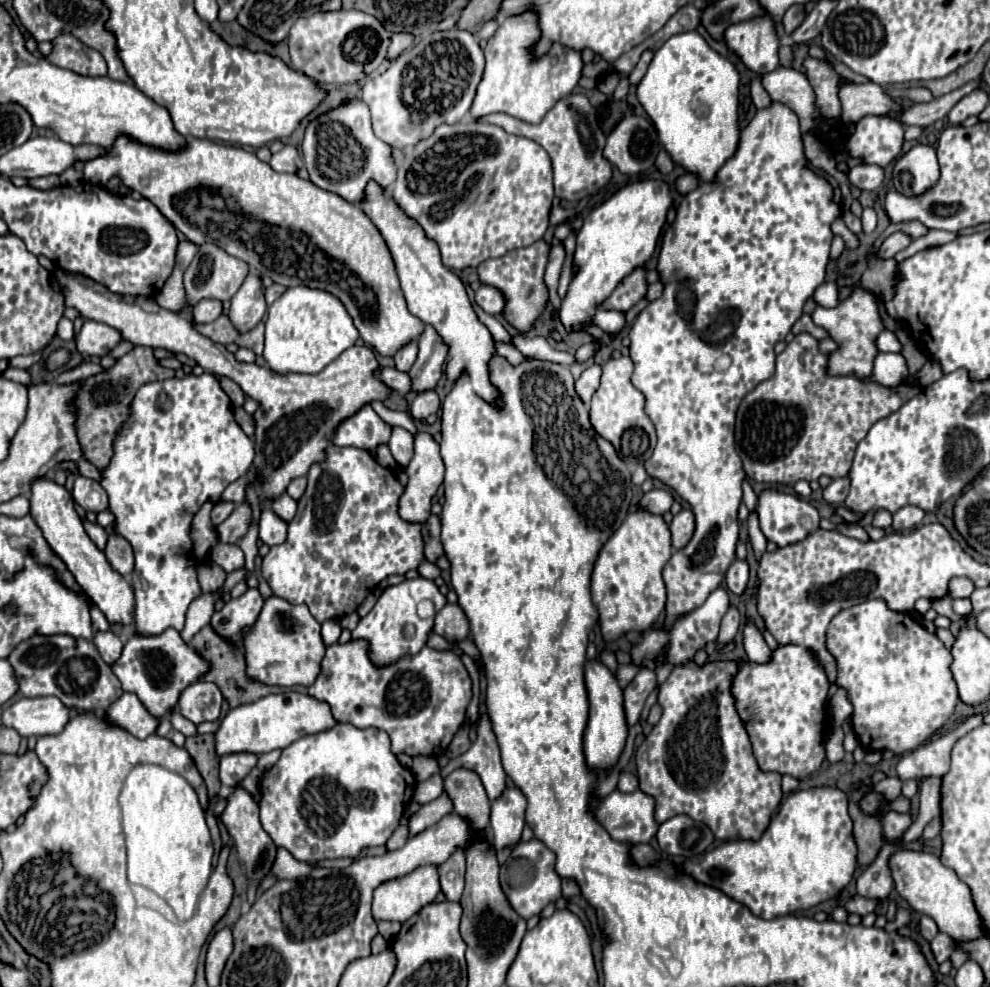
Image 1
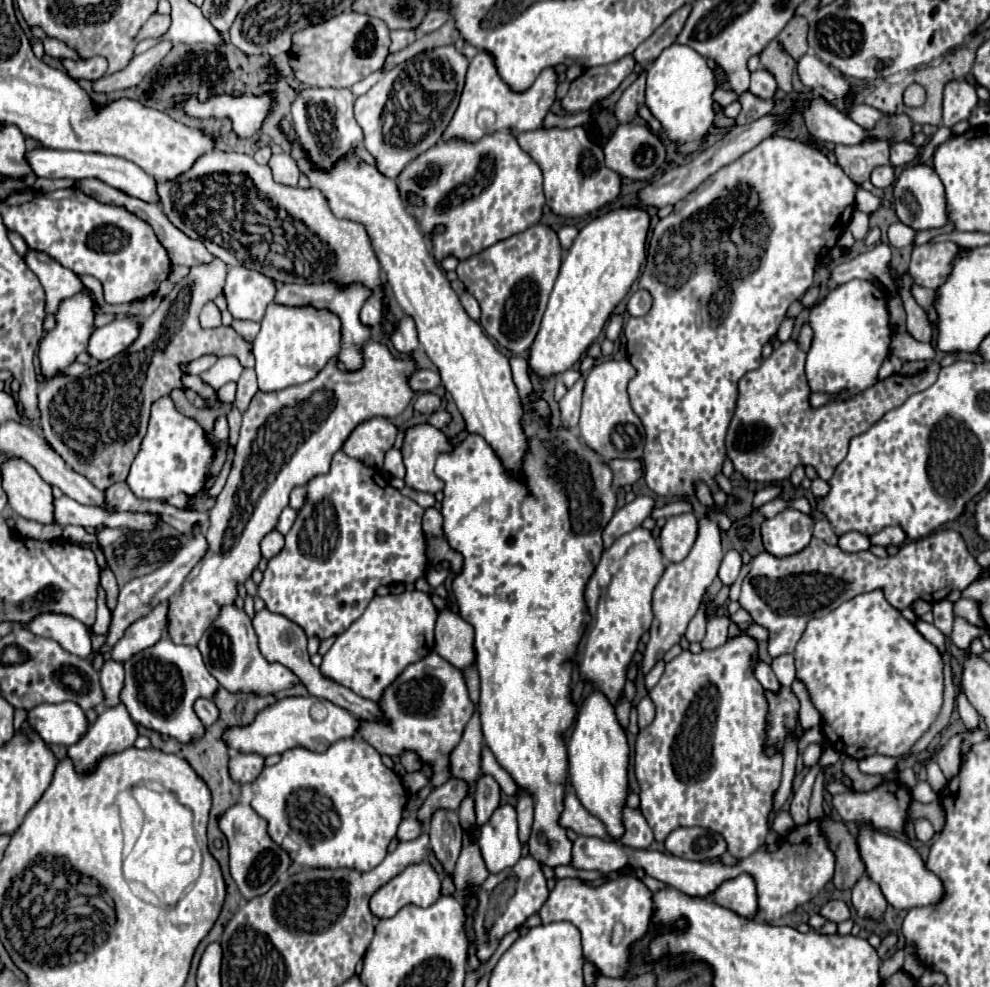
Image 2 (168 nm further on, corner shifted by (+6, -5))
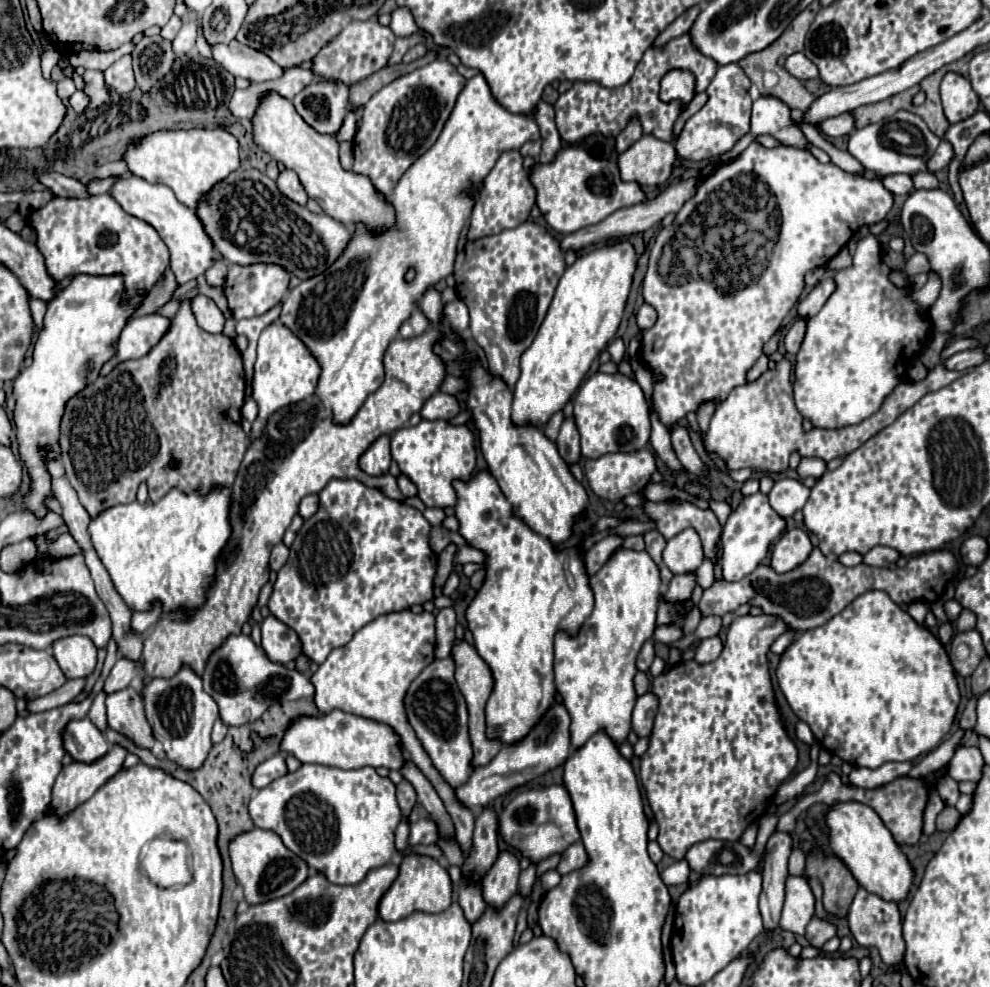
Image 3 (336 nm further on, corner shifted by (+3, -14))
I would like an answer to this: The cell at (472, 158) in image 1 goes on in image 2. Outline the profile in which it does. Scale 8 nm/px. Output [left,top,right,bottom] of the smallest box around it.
[398,131,544,263]

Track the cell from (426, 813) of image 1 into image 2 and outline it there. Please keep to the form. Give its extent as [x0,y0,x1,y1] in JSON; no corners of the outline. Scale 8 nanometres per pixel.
[418,779,470,825]

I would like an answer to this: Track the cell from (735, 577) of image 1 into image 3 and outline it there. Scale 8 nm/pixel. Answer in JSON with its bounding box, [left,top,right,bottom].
[723,492,785,582]

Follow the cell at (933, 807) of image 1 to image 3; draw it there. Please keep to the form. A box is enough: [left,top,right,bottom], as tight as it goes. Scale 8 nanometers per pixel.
[849,888,905,966]

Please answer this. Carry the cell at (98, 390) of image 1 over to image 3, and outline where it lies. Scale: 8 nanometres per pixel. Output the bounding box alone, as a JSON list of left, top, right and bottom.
[59,300,247,516]

